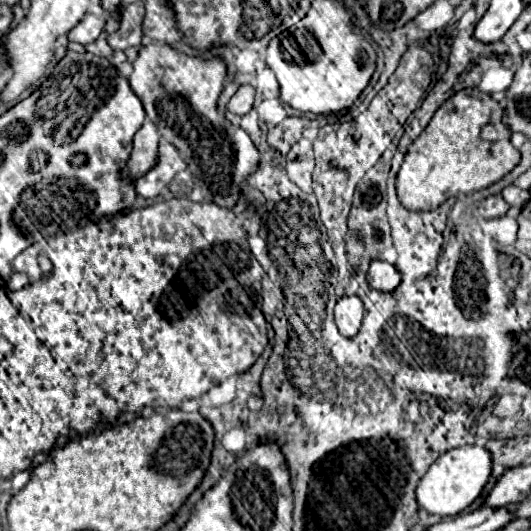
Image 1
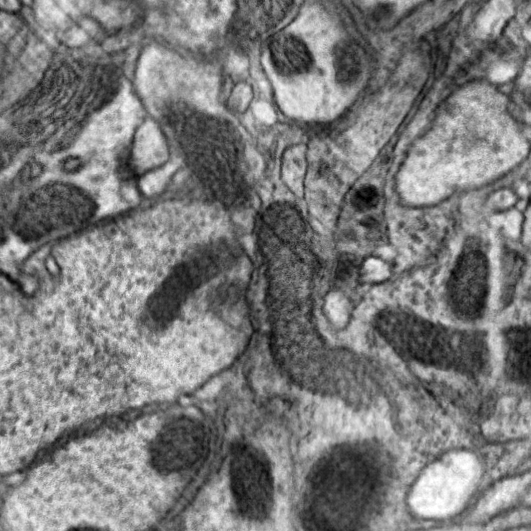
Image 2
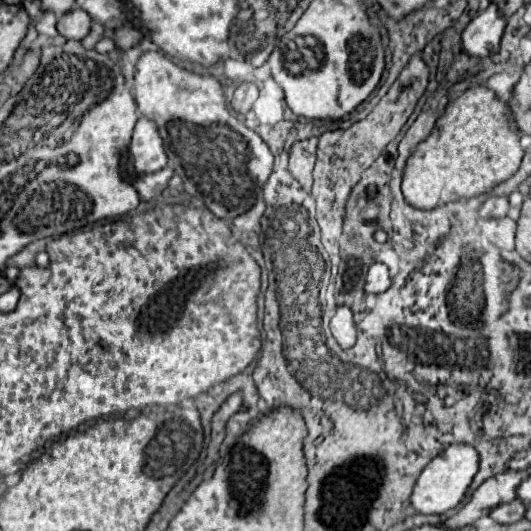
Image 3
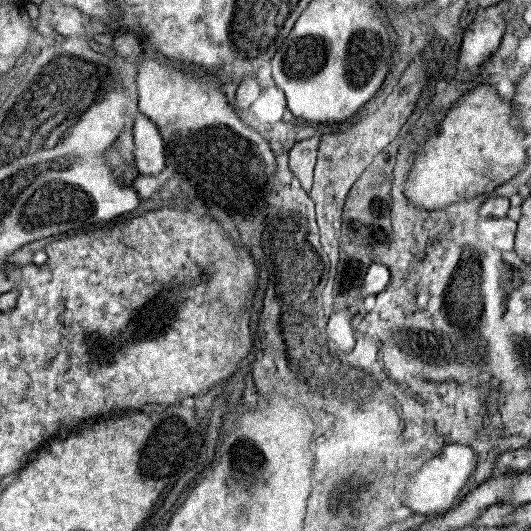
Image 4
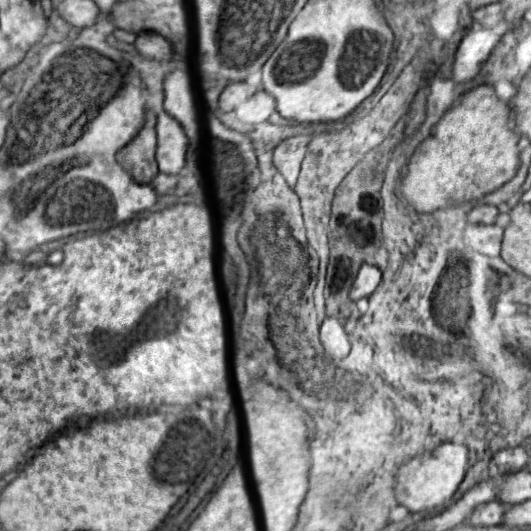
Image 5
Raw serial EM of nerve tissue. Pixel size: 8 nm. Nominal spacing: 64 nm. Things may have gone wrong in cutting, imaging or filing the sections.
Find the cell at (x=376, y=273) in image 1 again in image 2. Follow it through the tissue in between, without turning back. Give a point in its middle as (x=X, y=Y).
(x=375, y=271)

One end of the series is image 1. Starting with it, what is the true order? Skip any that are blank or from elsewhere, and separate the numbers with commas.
1, 2, 3, 4, 5

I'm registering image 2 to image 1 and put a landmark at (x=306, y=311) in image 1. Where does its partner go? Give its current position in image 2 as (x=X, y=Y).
(x=294, y=301)

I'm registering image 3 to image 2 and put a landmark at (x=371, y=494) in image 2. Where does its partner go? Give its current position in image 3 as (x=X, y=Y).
(x=379, y=492)

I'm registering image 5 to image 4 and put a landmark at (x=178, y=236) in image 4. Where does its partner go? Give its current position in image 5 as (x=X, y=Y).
(x=192, y=231)

